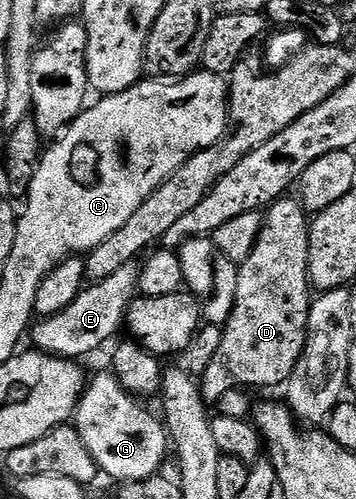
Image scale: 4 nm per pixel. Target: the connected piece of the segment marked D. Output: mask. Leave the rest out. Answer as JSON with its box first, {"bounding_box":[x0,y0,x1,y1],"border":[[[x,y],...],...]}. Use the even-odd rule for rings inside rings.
{"bounding_box":[200,197,310,405],"border":[[[280,197],[267,207],[266,213],[262,218],[260,235],[256,241],[256,246],[250,252],[248,259],[245,262],[239,263],[238,296],[235,300],[234,312],[230,316],[230,320],[224,323],[222,327],[222,333],[224,335],[221,336],[220,342],[210,362],[207,364],[203,376],[200,376],[200,392],[207,405],[217,405],[222,396],[231,390],[253,388],[252,386],[276,386],[279,382],[280,385],[287,383],[288,377],[294,372],[294,368],[304,351],[306,336],[308,335],[308,308],[310,305],[310,297],[308,298],[308,290],[310,291],[310,279],[308,277],[308,227],[310,225],[310,218],[303,205],[295,197],[292,197],[293,199],[290,197]]]}

